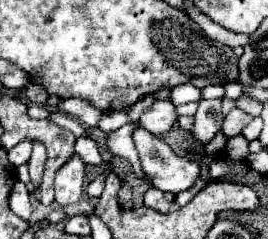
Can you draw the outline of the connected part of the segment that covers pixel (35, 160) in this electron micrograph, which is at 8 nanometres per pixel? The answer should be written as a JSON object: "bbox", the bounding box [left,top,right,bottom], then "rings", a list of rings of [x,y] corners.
{"bbox":[28,142,46,188],"rings":[[[34,142],[34,150],[32,150],[32,156],[28,160],[28,166],[30,166],[30,180],[32,180],[32,184],[36,188],[40,186],[44,162],[46,162],[46,150],[44,150],[44,146],[40,142]]]}

